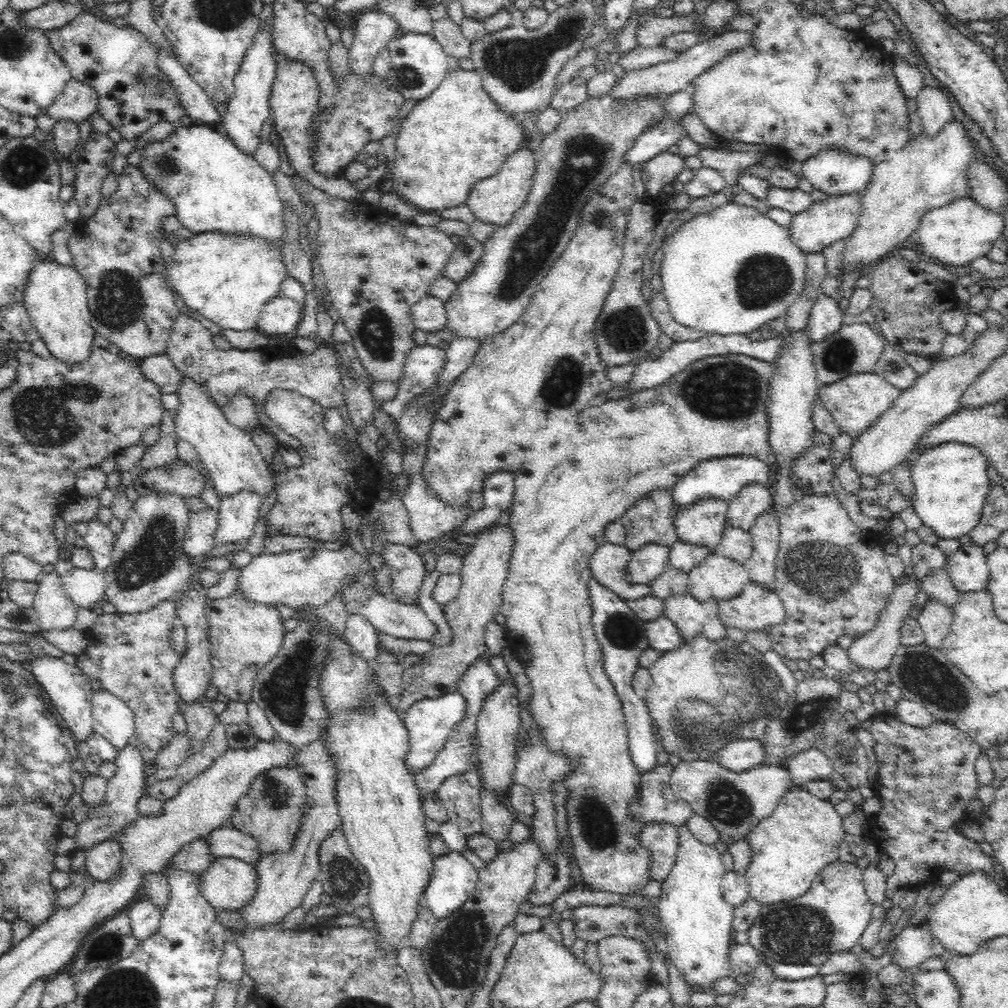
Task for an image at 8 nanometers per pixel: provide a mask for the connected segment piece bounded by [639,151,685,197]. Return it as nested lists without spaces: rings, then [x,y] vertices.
[[[664,151],[653,159],[643,162],[639,168],[648,172],[650,176],[645,183],[646,194],[656,197],[666,184],[672,184],[678,174],[684,170],[684,159],[680,155]]]

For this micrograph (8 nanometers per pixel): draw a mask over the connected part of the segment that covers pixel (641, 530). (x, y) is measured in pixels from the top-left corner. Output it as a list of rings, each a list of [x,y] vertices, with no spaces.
[[[673,489],[650,492],[618,520],[625,531],[624,546],[631,551],[652,543],[670,547],[677,541],[674,522],[679,510]]]

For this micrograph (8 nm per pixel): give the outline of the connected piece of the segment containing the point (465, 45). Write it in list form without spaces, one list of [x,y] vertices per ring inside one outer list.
[[[448,15],[433,22],[433,38],[442,46],[447,57],[470,57],[471,43],[462,34],[459,24],[454,23]]]

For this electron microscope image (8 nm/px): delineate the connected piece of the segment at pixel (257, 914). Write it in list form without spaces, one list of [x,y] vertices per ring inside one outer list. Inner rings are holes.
[[[326,732],[319,740],[312,742],[298,752],[296,769],[305,782],[307,794],[302,822],[294,840],[290,842],[290,852],[272,852],[262,855],[256,862],[257,887],[253,899],[239,908],[241,918],[246,922],[246,929],[258,929],[260,926],[279,924],[280,920],[292,912],[301,902],[318,876],[319,848],[323,840],[330,836],[334,829],[341,826],[341,818],[337,807],[337,765],[333,764],[329,749],[326,748]]]

